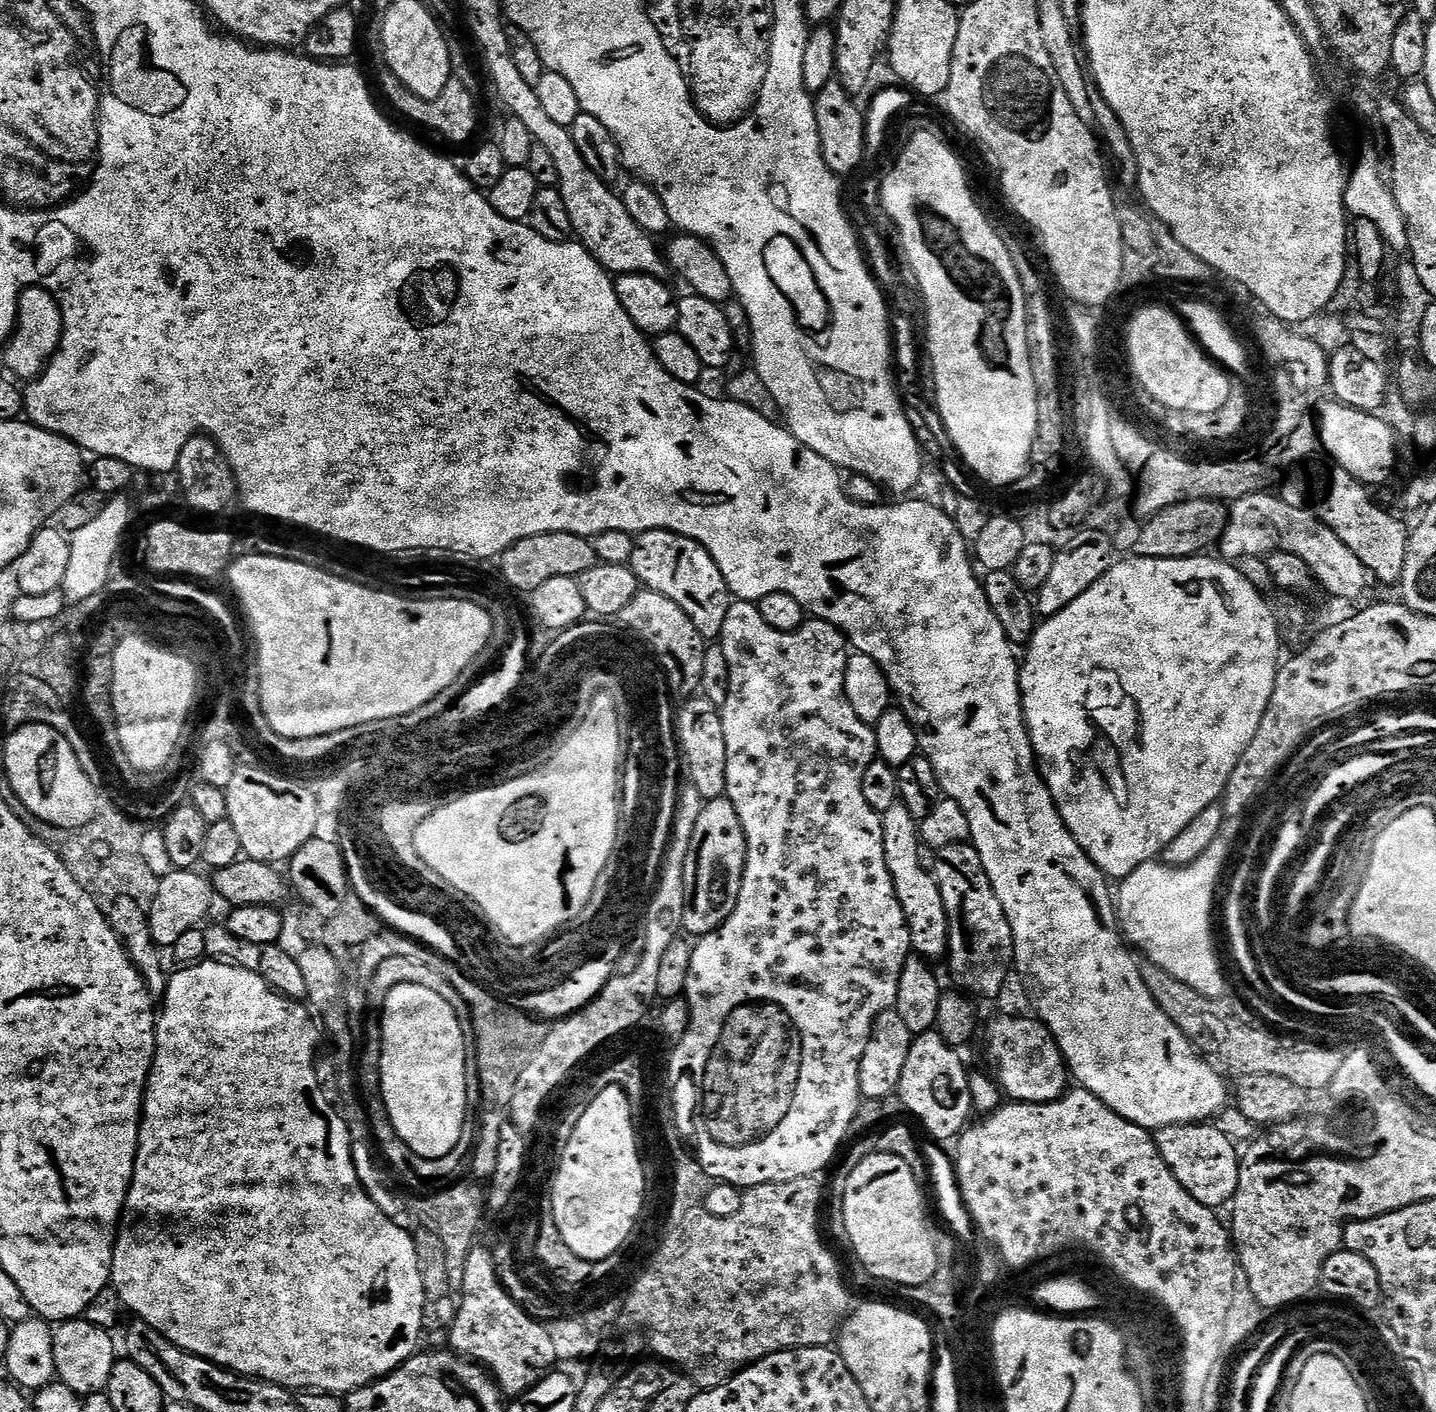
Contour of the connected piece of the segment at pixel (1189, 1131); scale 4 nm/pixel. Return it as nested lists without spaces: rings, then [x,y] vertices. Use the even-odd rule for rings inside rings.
[[[1215,1123],[1175,1124],[1174,1126],[1166,1126],[1165,1128],[1157,1128],[1154,1132],[1154,1139],[1158,1146],[1158,1154],[1162,1154],[1166,1166],[1170,1166],[1174,1178],[1178,1178],[1178,1182],[1182,1187],[1184,1187],[1195,1200],[1202,1202],[1202,1206],[1213,1210],[1220,1210],[1223,1204],[1225,1207],[1225,1205],[1234,1199],[1236,1191],[1238,1190],[1242,1156],[1234,1141],[1231,1140],[1225,1132],[1218,1130]]]

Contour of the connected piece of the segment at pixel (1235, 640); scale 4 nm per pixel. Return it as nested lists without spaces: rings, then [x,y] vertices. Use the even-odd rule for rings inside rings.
[[[1201,554],[1199,556],[1187,556],[1181,560],[1155,560],[1154,558],[1132,556],[1127,558],[1128,560],[1122,561],[1121,564],[1120,561],[1113,563],[1108,572],[1102,574],[1102,578],[1098,578],[1098,582],[1094,582],[1094,586],[1090,586],[1090,590],[1086,590],[1086,594],[1078,594],[1078,598],[1074,598],[1074,602],[1070,602],[1070,606],[1066,606],[1058,614],[1041,619],[1037,623],[1032,639],[1026,645],[1028,653],[1022,656],[1022,663],[1020,664],[1020,701],[1024,707],[1024,721],[1028,724],[1028,737],[1032,739],[1032,748],[1036,752],[1036,763],[1040,770],[1040,777],[1048,784],[1056,808],[1060,811],[1060,817],[1064,819],[1064,825],[1070,830],[1070,834],[1078,842],[1078,846],[1082,846],[1082,850],[1099,866],[1105,877],[1116,882],[1134,874],[1134,870],[1138,870],[1138,866],[1153,863],[1163,853],[1164,848],[1170,846],[1170,842],[1174,842],[1174,838],[1178,838],[1178,834],[1182,834],[1182,830],[1186,830],[1186,826],[1190,826],[1190,822],[1194,822],[1194,818],[1198,818],[1198,814],[1202,814],[1202,810],[1206,810],[1206,806],[1217,803],[1223,797],[1224,787],[1228,785],[1230,774],[1234,774],[1234,766],[1238,766],[1246,746],[1250,746],[1250,742],[1254,742],[1254,734],[1258,734],[1258,726],[1262,726],[1266,706],[1270,706],[1270,698],[1274,694],[1276,670],[1282,663],[1280,624],[1276,621],[1271,606],[1264,601],[1267,600],[1265,593],[1256,589],[1253,581],[1249,578],[1247,580],[1236,569],[1239,567],[1235,563],[1225,562],[1220,558],[1211,560],[1210,557],[1211,555]]]

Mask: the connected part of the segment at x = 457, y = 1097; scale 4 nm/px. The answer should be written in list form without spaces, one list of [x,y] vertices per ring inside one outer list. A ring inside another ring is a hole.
[[[402,982],[390,990],[382,1006],[381,1094],[388,1108],[389,1120],[398,1138],[423,1157],[450,1153],[462,1135],[463,1122],[470,1113],[467,1106],[466,1050],[469,1045],[454,1010],[434,990]]]

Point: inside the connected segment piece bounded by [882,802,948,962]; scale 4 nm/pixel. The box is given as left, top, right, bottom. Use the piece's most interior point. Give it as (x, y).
(922, 905)

